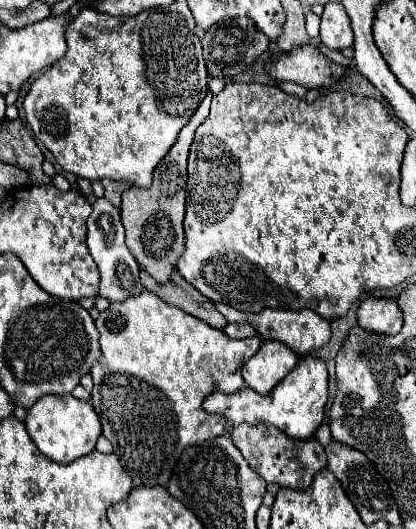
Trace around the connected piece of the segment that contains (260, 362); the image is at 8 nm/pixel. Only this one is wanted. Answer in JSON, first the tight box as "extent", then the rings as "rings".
{"extent":[242,339,298,395],"rings":[[[268,339],[260,345],[256,355],[242,365],[242,377],[248,387],[268,395],[298,363],[296,353],[278,339]]]}

